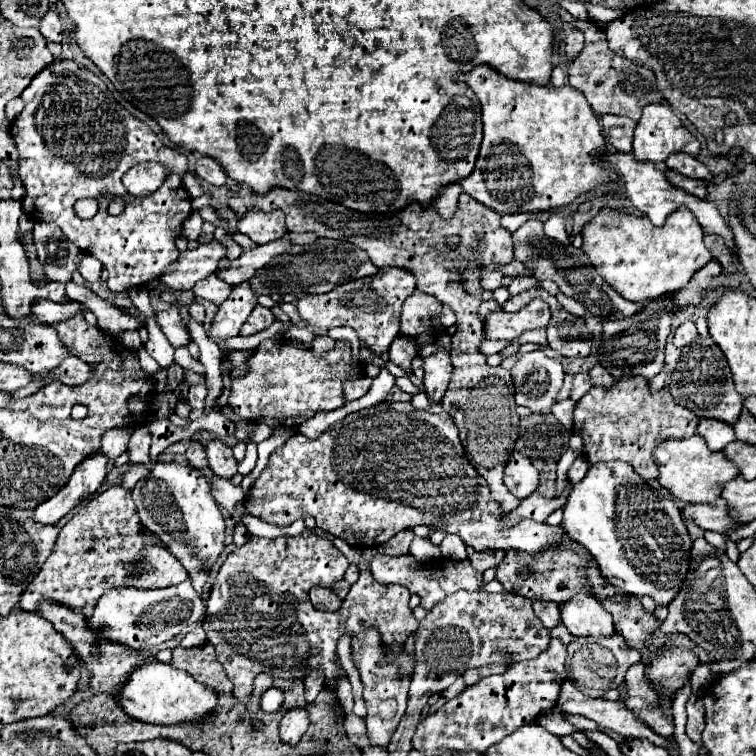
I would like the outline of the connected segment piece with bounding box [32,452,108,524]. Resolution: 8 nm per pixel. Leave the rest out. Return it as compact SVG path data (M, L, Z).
M102 452L84 460L60 492L34 510L32 520L38 524L58 524L74 506L78 506L84 498L102 486L106 478L106 464L108 458Z

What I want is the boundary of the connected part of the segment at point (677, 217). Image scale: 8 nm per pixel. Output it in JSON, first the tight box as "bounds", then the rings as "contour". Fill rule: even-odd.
{"bounds":[582,208,712,302],"contour":[[[686,208],[666,218],[666,224],[656,228],[646,216],[628,216],[614,210],[600,210],[582,230],[582,250],[598,274],[626,300],[648,302],[684,288],[690,278],[712,260],[702,238],[702,226]]]}

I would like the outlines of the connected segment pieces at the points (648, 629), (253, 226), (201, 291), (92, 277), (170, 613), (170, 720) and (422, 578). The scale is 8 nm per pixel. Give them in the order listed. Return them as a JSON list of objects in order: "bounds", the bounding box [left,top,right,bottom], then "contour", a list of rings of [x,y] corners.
[{"bounds":[600,596,660,664],"contour":[[[626,596],[624,604],[610,602],[610,600],[600,600],[604,608],[614,616],[614,628],[618,634],[624,636],[626,644],[642,652],[642,662],[648,664],[654,654],[646,650],[644,642],[656,628],[660,628],[660,622],[654,618],[654,614],[646,614],[642,610],[642,604],[636,596]]]},{"bounds":[238,210,286,244],"contour":[[[250,210],[246,216],[238,220],[238,230],[246,234],[250,240],[254,240],[256,244],[274,242],[286,234],[282,210],[274,210],[270,214]]]},{"bounds":[192,274,232,306],"contour":[[[210,274],[210,276],[206,276],[204,280],[200,280],[200,282],[194,286],[192,292],[194,292],[194,296],[204,298],[204,300],[220,306],[220,304],[230,296],[232,288],[230,288],[226,282],[222,282],[220,278],[216,278],[214,274]]]},{"bounds":[78,254,102,283],"contour":[[[90,254],[84,255],[78,267],[83,278],[90,283],[100,280],[102,269],[102,263]]]},{"bounds":[88,580,205,650],"contour":[[[190,580],[164,590],[138,590],[138,588],[112,588],[98,600],[94,616],[88,626],[96,636],[126,644],[128,648],[144,650],[164,644],[174,636],[184,633],[184,627],[200,623],[205,614],[205,603],[192,588]]]},{"bounds":[120,662,218,724],"contour":[[[150,662],[136,672],[132,672],[130,680],[126,682],[122,694],[120,694],[122,710],[146,724],[196,724],[206,720],[216,710],[218,704],[218,692],[214,688],[208,688],[200,682],[196,682],[188,672],[172,668],[164,662]]]},{"bounds":[370,554,482,610],"contour":[[[376,554],[374,560],[370,562],[370,570],[374,574],[374,578],[382,584],[400,584],[404,588],[408,588],[412,594],[418,594],[422,598],[422,608],[430,610],[436,602],[440,602],[442,598],[458,592],[458,590],[466,590],[466,592],[474,592],[482,588],[482,574],[478,570],[472,568],[470,560],[464,562],[452,562],[452,560],[436,560],[430,564],[420,564],[416,562],[410,554],[406,556],[382,556]]]}]

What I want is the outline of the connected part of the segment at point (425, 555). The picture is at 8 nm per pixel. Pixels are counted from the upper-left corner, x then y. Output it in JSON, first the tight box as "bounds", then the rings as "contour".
{"bounds":[410,538,440,562],"contour":[[[414,538],[410,544],[410,554],[422,562],[436,560],[436,558],[440,558],[440,548],[434,546],[428,538]]]}

